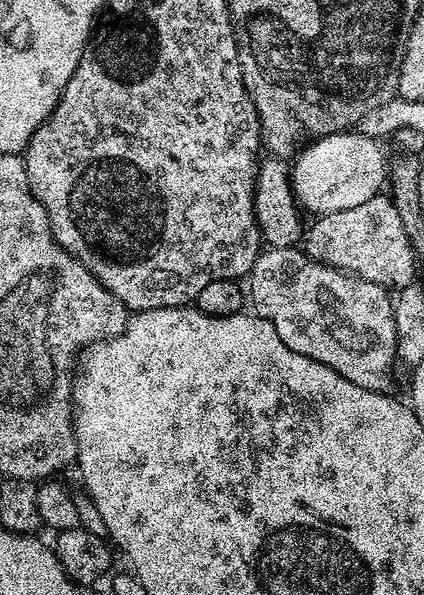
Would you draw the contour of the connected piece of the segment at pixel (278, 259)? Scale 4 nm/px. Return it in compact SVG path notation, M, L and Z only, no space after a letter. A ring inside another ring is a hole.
M276 246L267 248L260 253L258 260L253 264L249 275L249 283L251 282L251 290L249 286L249 302L253 307L254 313L260 318L269 320L269 324L273 324L273 328L277 328L277 336L281 336L281 340L285 340L285 344L289 348L293 348L293 352L301 352L301 356L309 356L309 360L317 360L321 364L325 364L329 368L333 368L333 372L337 372L341 376L345 376L345 380L353 380L353 384L357 384L361 388L369 388L380 392L386 391L387 377L391 374L391 365L396 365L397 355L395 349L399 343L397 336L397 328L395 327L395 307L393 298L384 287L373 284L369 280L347 273L346 270L338 270L335 266L326 266L325 263L317 261L315 258L308 256L302 249L295 246Z

